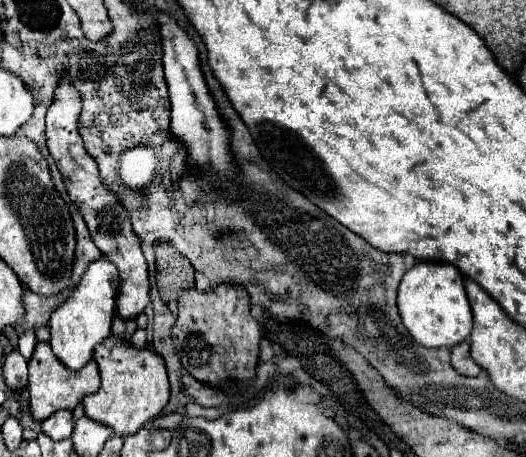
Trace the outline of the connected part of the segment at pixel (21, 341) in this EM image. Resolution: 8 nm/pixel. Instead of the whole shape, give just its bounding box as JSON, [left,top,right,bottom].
[18,330,36,360]

